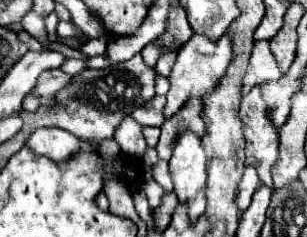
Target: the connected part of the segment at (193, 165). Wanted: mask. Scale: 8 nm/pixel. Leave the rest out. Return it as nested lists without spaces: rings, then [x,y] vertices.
[[[185,131],[177,139],[169,169],[177,197],[181,203],[189,203],[189,217],[195,221],[207,207],[207,155],[197,133]]]

